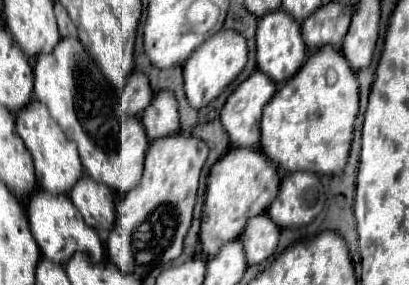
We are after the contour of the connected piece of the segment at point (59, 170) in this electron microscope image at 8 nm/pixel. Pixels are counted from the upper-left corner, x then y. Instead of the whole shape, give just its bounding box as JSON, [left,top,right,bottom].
[16,98,82,194]

